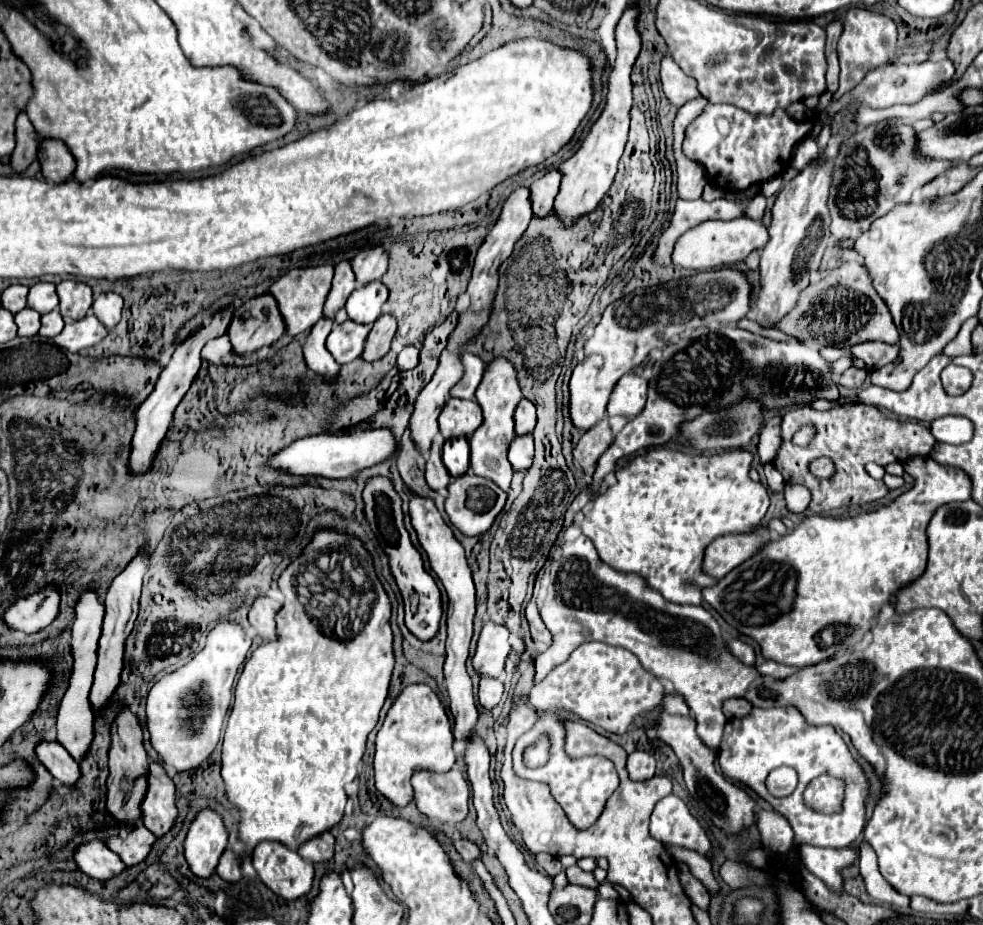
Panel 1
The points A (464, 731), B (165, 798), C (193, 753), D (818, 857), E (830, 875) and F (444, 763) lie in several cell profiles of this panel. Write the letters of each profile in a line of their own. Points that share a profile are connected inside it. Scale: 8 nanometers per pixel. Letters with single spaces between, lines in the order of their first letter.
A
B
C
D E
F

